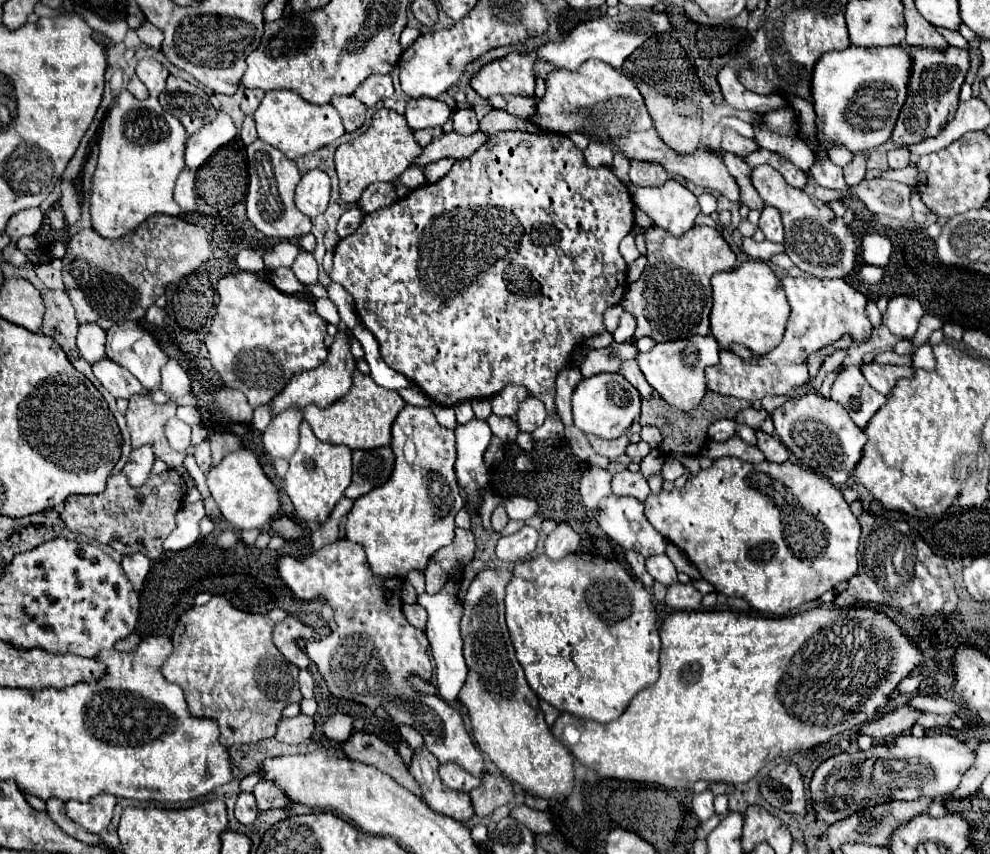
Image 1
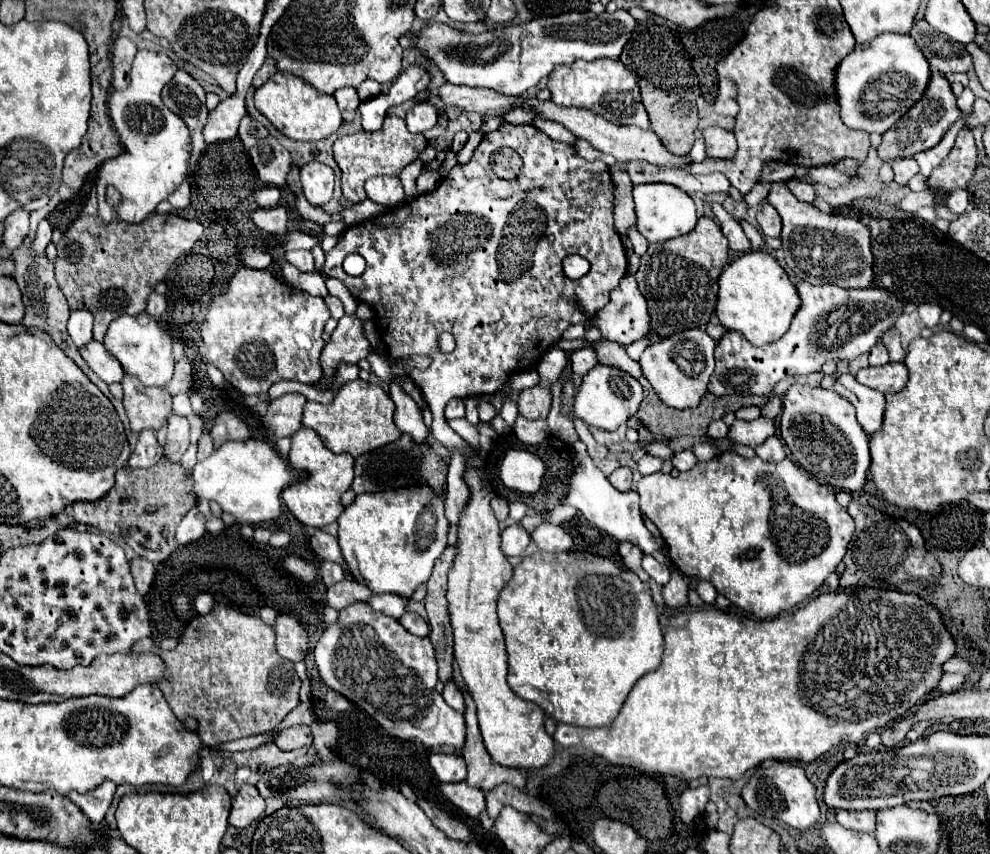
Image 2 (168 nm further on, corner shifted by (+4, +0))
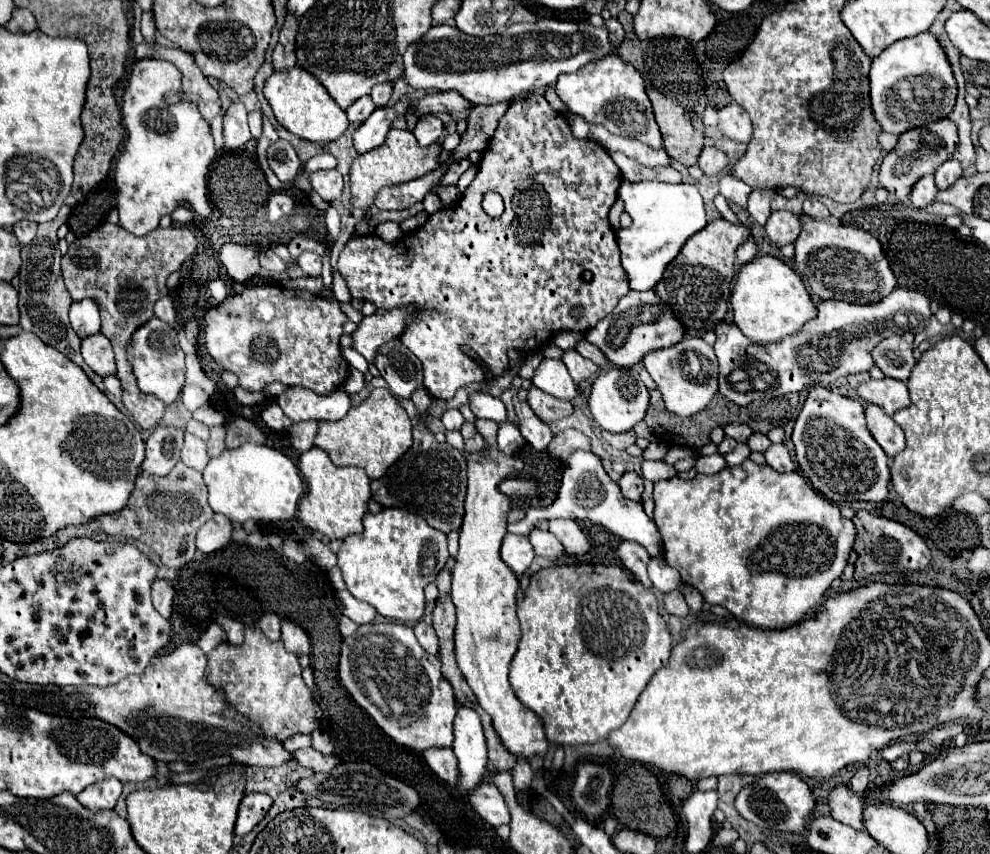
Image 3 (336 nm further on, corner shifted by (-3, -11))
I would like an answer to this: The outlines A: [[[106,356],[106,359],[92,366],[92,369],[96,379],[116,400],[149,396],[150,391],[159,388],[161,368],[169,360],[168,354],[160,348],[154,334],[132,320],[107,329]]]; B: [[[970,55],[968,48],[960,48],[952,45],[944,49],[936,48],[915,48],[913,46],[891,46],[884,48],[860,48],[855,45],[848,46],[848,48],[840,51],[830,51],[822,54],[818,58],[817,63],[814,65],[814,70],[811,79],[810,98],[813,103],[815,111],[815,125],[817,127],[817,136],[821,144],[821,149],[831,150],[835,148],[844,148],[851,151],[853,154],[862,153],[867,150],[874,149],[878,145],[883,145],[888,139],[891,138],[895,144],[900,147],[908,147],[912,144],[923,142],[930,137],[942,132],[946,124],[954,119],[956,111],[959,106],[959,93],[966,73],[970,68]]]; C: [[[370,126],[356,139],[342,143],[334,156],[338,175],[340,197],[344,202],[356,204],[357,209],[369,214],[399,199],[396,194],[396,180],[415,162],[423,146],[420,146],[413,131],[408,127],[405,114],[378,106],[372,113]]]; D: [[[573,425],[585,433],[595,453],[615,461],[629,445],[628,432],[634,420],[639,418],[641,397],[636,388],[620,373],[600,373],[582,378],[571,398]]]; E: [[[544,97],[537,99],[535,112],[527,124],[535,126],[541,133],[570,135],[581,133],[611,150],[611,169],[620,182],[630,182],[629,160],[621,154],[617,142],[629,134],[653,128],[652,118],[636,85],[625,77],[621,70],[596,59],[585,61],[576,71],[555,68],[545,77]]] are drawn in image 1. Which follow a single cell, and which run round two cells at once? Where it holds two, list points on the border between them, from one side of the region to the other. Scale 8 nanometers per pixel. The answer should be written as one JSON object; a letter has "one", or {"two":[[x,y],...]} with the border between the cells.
{"A":{"two":[[106,358],[125,368],[149,391]]},"B":{"two":[[906,47],[906,52],[910,56],[910,73],[906,81],[906,95],[891,137]]},"C":{"two":[[395,183],[393,181],[372,182],[361,193],[356,203]]},"D":{"two":[[627,434],[624,433],[616,438],[608,439],[594,434],[587,436]]},"E":"one"}

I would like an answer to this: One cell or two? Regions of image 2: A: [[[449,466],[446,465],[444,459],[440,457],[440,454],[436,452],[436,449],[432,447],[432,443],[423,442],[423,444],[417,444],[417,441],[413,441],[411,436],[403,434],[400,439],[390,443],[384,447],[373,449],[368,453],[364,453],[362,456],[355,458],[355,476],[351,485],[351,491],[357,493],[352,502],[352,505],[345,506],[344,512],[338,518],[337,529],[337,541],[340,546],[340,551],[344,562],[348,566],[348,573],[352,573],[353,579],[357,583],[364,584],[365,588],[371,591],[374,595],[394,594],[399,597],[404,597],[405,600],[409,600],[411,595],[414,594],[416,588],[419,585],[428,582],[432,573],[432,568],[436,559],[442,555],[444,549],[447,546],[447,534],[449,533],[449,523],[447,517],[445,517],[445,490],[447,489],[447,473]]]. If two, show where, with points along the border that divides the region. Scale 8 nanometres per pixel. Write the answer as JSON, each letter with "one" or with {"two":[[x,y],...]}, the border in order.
{"A":{"two":[[357,494],[426,485],[435,493],[443,495]]}}

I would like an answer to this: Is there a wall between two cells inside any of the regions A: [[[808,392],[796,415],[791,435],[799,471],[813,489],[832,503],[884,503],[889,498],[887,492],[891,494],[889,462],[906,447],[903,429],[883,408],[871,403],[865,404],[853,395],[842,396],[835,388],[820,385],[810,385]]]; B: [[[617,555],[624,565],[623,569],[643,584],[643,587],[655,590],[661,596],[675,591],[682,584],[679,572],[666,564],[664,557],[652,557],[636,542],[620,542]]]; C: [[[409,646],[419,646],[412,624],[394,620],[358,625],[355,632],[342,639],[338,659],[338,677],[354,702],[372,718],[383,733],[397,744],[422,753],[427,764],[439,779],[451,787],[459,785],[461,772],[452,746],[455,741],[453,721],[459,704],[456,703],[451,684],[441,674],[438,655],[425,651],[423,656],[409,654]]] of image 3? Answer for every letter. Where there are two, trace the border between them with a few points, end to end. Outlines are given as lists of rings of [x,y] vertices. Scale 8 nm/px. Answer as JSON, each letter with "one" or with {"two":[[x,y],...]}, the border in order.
{"A":{"two":[[865,404],[863,412],[865,425],[870,435],[890,458]]},"B":{"two":[[652,557],[647,564],[647,575],[654,589]]},"C":{"two":[[451,748],[431,747],[422,753]]}}

